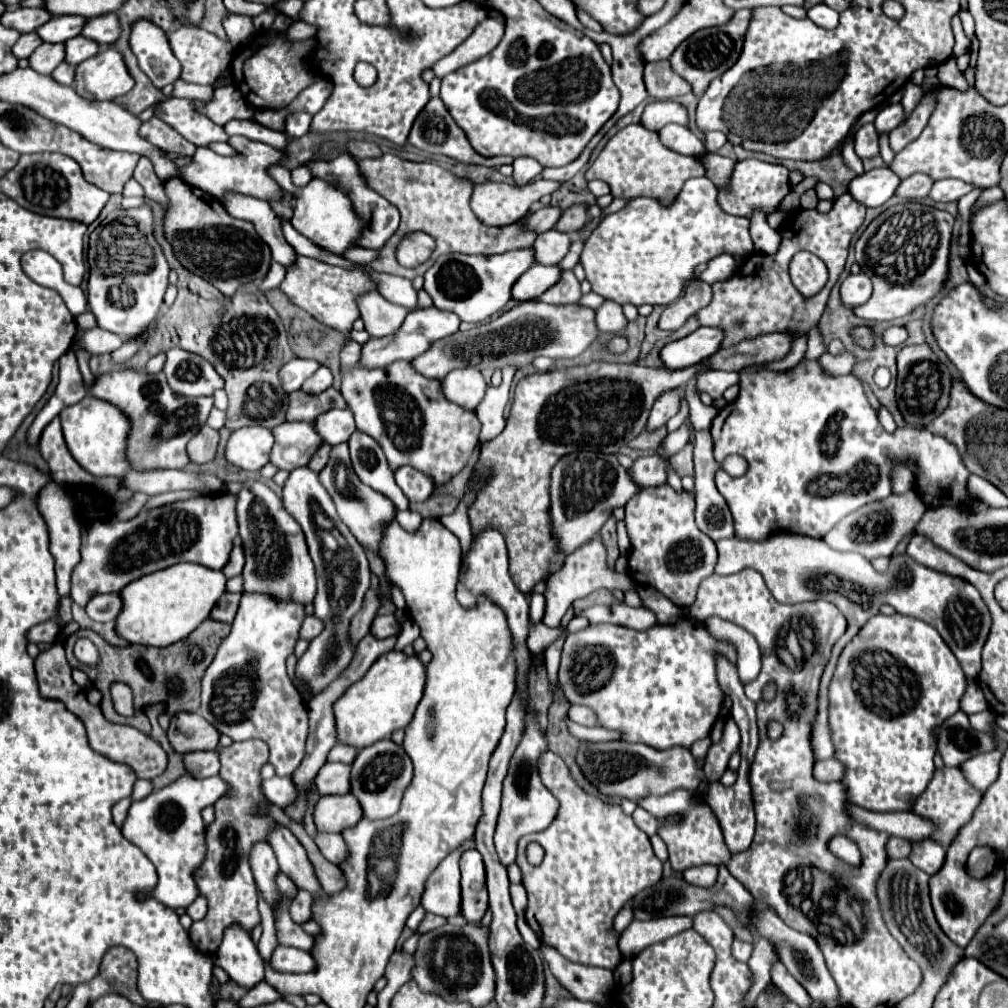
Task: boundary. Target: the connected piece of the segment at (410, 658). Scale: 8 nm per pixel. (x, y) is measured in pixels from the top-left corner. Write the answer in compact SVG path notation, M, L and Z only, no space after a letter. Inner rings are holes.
M402 651L384 653L368 673L356 681L342 699L334 705L338 741L356 747L358 751L372 745L374 741L386 739L396 729L404 729L422 699L426 685L426 665L418 655L406 655Z

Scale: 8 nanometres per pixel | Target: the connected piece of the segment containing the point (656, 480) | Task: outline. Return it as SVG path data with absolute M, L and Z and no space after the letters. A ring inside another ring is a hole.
M648 455L640 457L634 461L632 469L628 471L630 477L640 485L640 487L654 487L654 485L664 485L666 483L666 465L668 461L662 455Z

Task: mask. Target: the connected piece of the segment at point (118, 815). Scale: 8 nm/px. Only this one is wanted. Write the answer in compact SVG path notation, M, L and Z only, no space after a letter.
M128 797L128 799L122 799L122 801L118 801L118 803L114 805L112 813L114 813L114 823L116 823L118 827L122 827L122 823L124 823L124 819L126 819L126 813L128 813L130 803L132 803L132 799Z

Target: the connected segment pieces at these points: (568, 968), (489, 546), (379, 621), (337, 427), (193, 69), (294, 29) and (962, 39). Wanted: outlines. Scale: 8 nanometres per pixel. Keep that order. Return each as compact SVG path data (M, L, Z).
M546 945L540 951L542 951L544 959L548 961L554 977L576 999L590 1001L590 1003L602 1003L602 1005L604 1005L604 1001L608 1001L608 997L614 989L614 977L612 977L610 969L572 963L566 957L562 957L556 949L546 947Z
M488 527L484 531L480 531L478 535L472 537L470 541L470 549L462 561L460 567L460 575L458 575L458 585L456 585L456 599L464 605L464 607L474 607L478 595L486 595L490 597L496 605L500 605L506 613L510 631L514 635L514 653L516 653L516 665L518 665L518 675L516 675L516 683L522 685L522 677L528 675L530 669L530 651L526 649L526 635L528 635L528 627L530 627L530 619L528 619L528 599L516 589L514 581L510 573L508 573L508 551L506 551L506 543L502 533L498 533L496 529Z
M382 615L382 617L376 617L374 623L372 623L372 629L370 629L378 639L384 639L384 637L392 637L392 635L400 635L400 623L394 615Z
M330 409L328 413L322 413L316 423L320 437L330 445L340 445L350 439L350 435L356 431L354 413L346 409Z
M180 27L168 35L168 43L170 43L172 53L176 55L176 59L182 65L182 73L180 73L182 81L190 81L190 83L196 81L198 85L212 85L218 79L218 75L224 69L228 69L230 59L232 59L230 41L218 39L216 35L212 35L200 27Z
M296 21L296 23L290 27L288 35L290 35L292 39L308 39L308 37L314 37L316 31L318 31L318 29L314 29L314 25L309 25L302 21Z
M958 15L952 19L952 29L954 29L954 37L956 37L956 45L954 45L954 51L952 51L952 59L956 59L956 57L960 57L960 55L964 55L964 53L970 51L970 39L964 35Z

